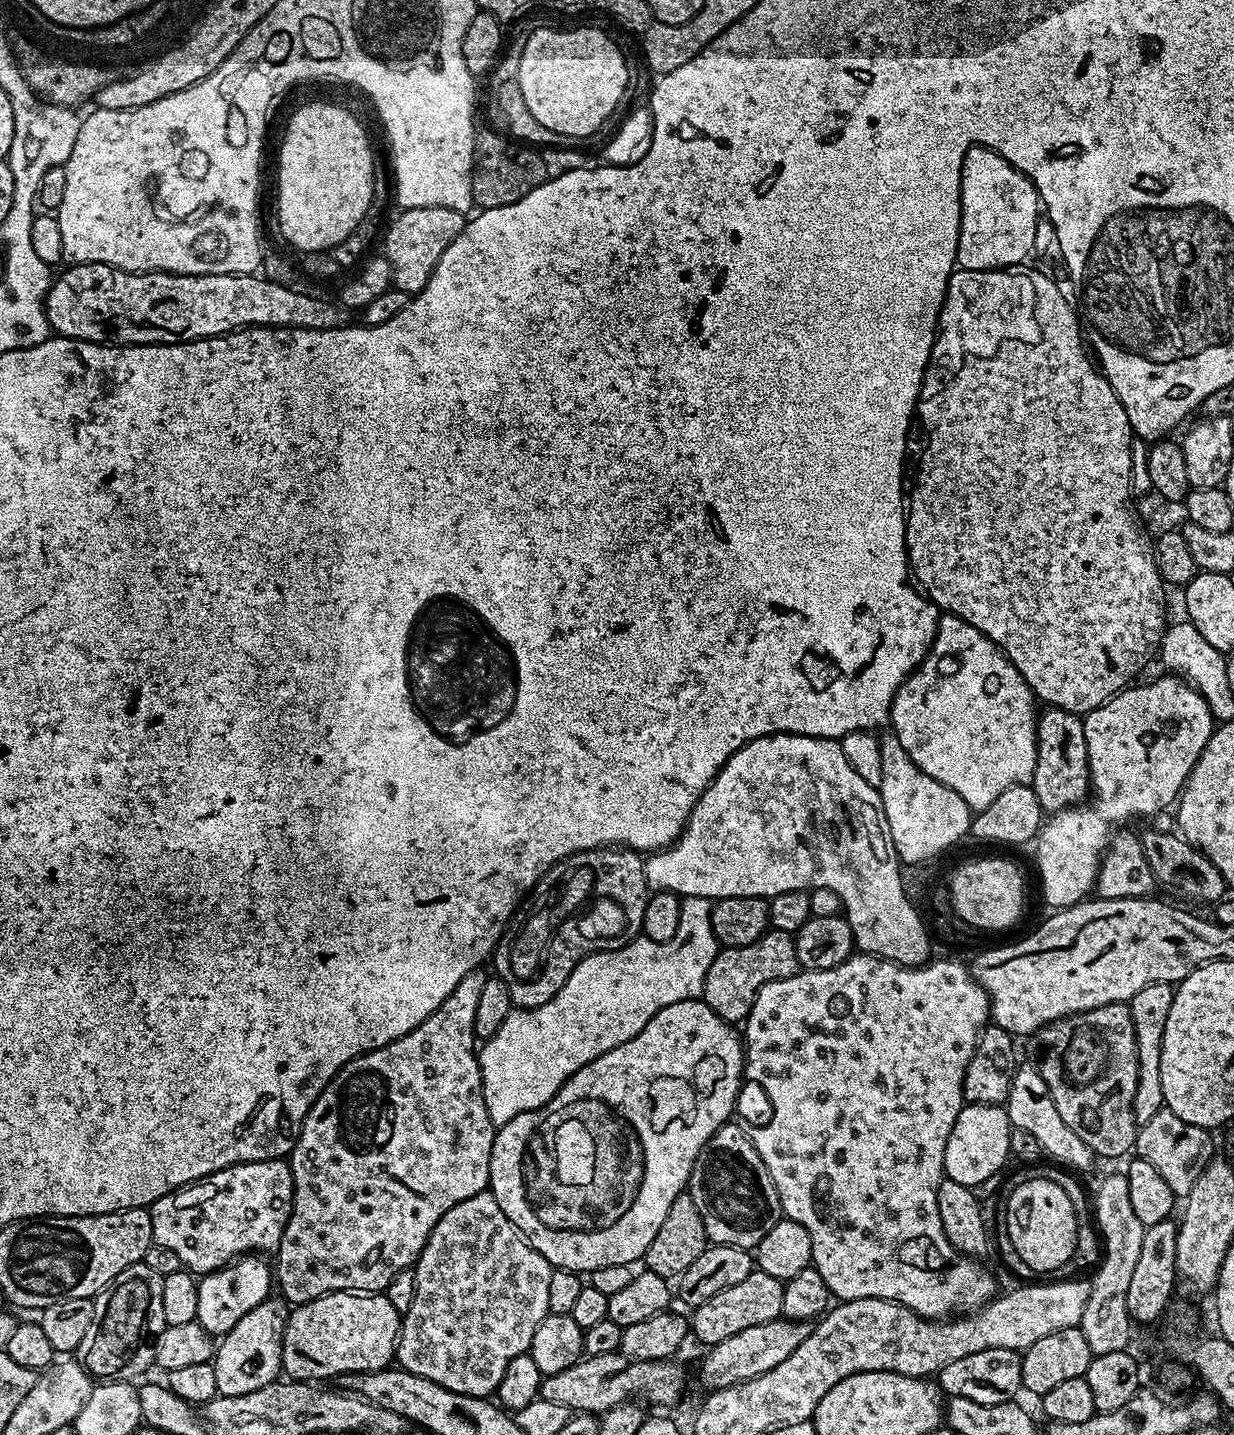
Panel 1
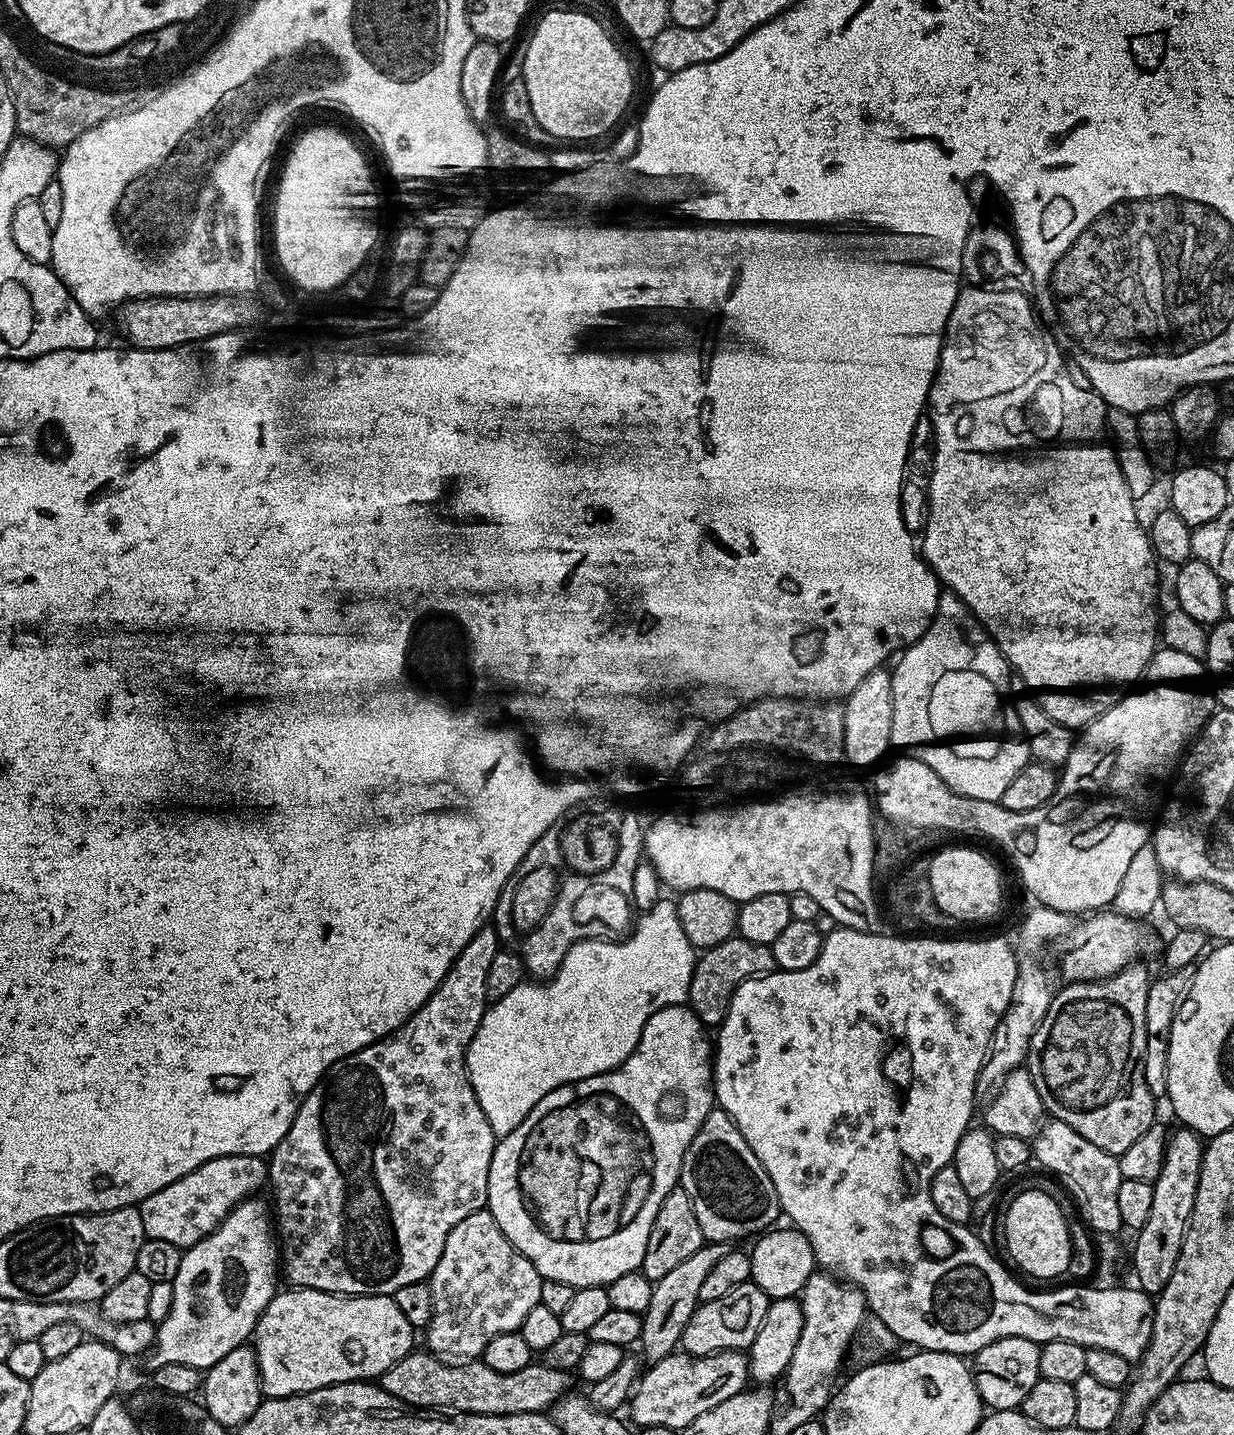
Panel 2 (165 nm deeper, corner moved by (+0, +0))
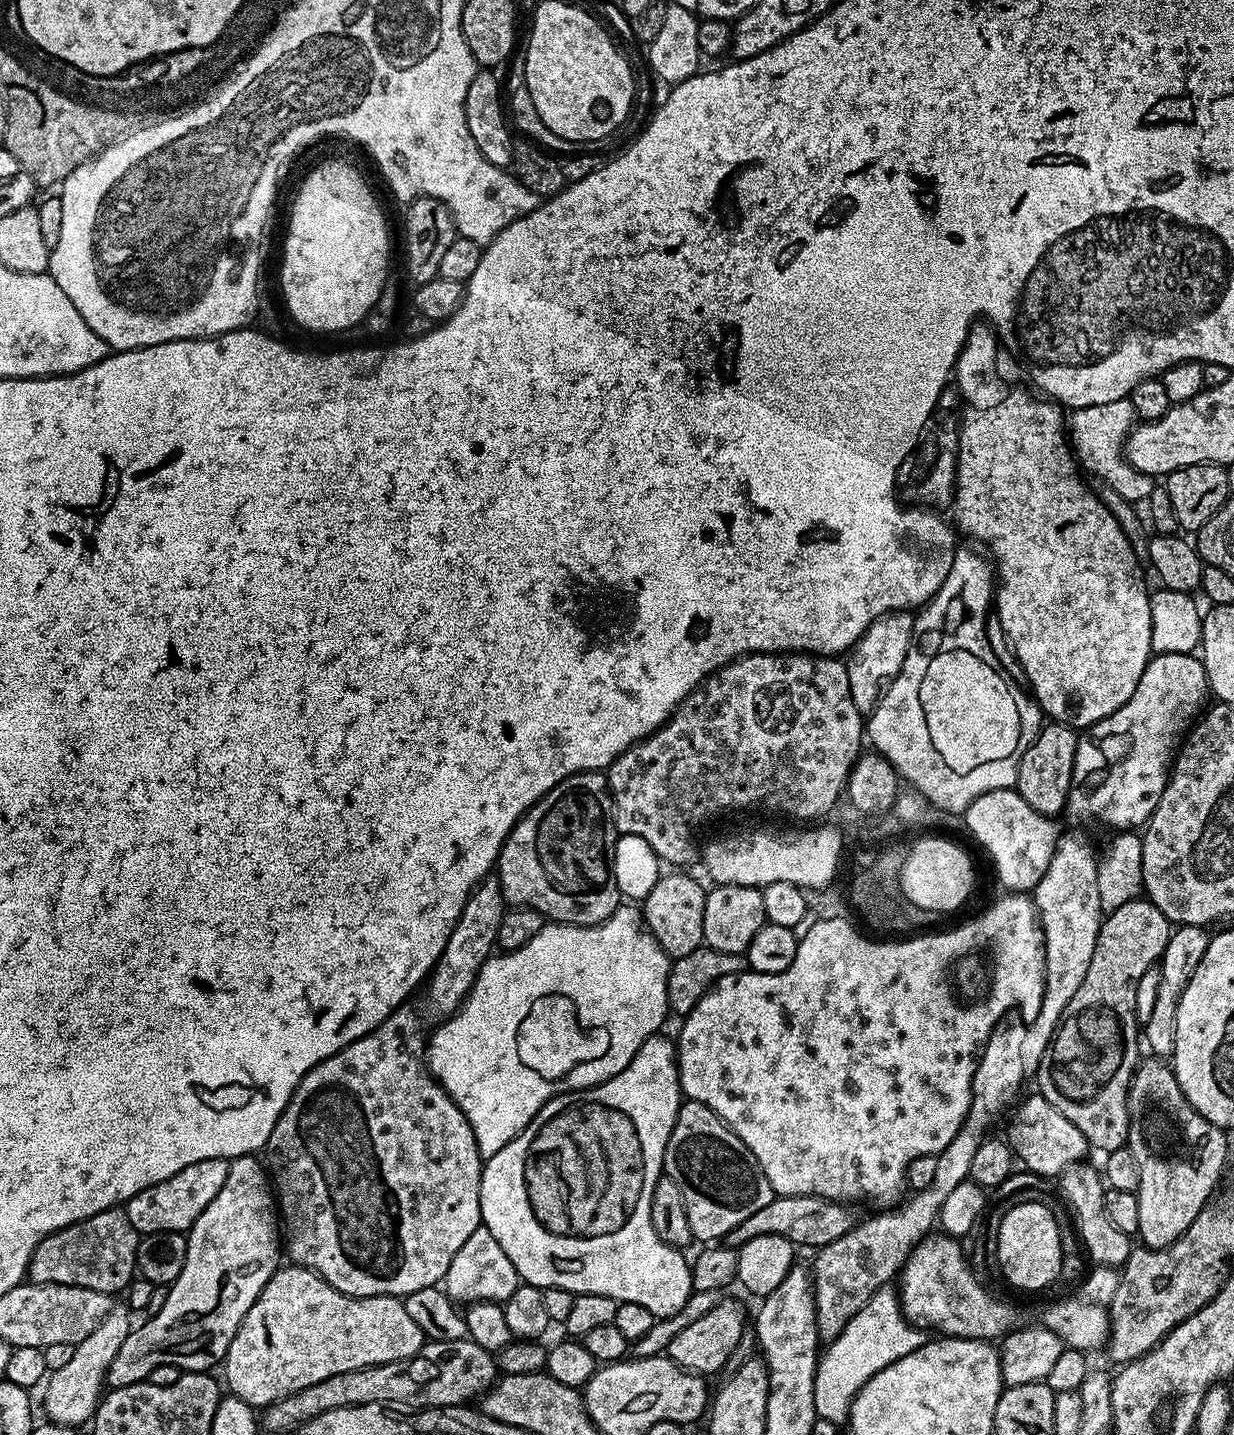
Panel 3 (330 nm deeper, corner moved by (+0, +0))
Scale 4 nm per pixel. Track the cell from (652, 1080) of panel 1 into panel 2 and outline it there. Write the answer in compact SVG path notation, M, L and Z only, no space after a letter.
M675 1004L669 1008L658 1010L646 1022L642 1030L642 1038L638 1038L638 1046L619 1066L609 1072L598 1074L594 1078L579 1080L576 1084L563 1084L555 1088L511 1134L497 1143L490 1162L490 1178L488 1179L487 1211L491 1212L494 1222L506 1234L509 1242L516 1247L538 1270L541 1278L554 1282L566 1282L571 1288L589 1288L590 1286L607 1286L614 1278L622 1278L622 1274L630 1274L640 1268L642 1258L646 1254L646 1242L650 1238L650 1226L654 1226L654 1214L658 1214L658 1206L662 1206L662 1198L677 1187L680 1178L682 1158L702 1122L711 1114L714 1107L712 1091L712 1058L714 1044L706 1033L705 1025L694 1015L691 1008L684 1004Z

